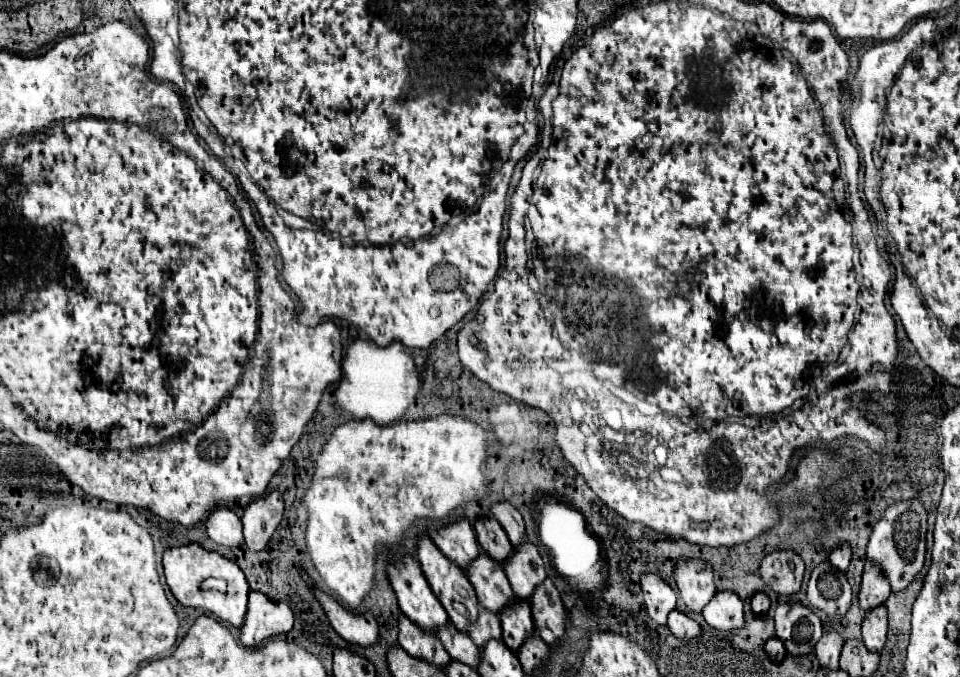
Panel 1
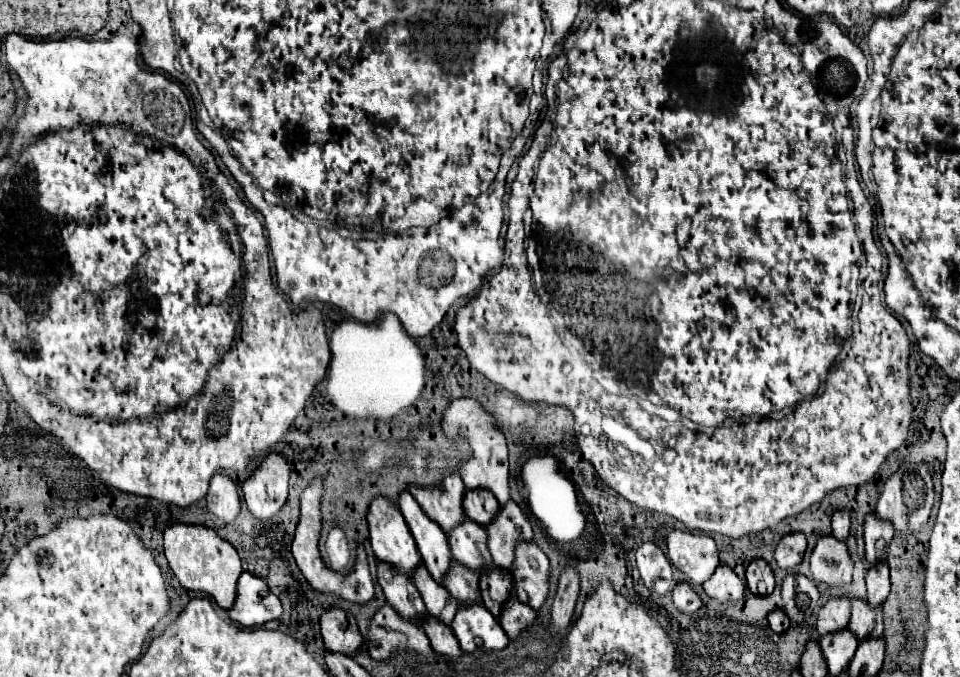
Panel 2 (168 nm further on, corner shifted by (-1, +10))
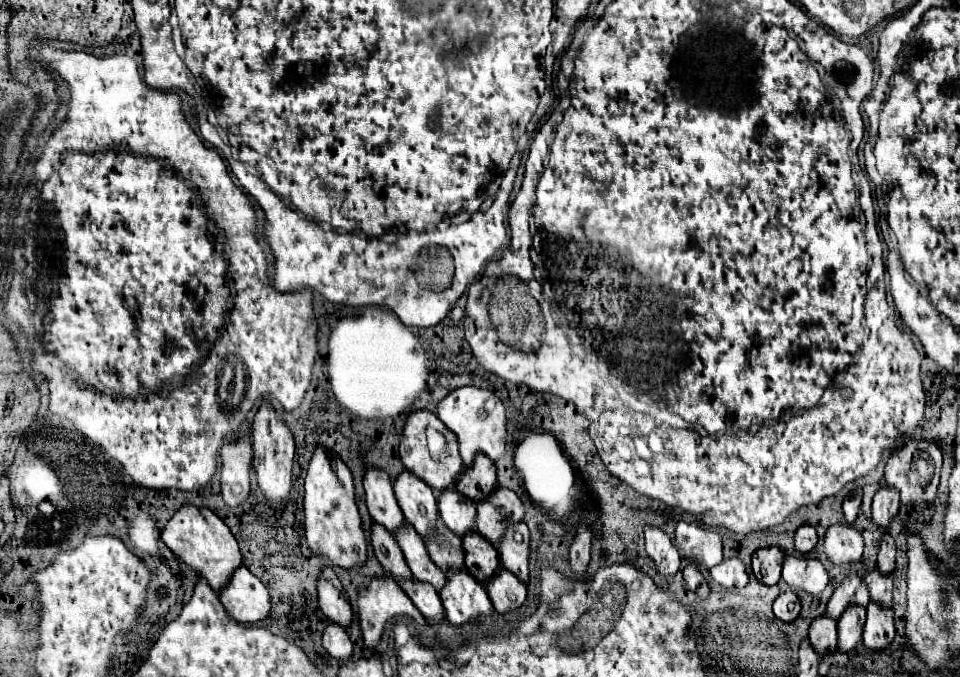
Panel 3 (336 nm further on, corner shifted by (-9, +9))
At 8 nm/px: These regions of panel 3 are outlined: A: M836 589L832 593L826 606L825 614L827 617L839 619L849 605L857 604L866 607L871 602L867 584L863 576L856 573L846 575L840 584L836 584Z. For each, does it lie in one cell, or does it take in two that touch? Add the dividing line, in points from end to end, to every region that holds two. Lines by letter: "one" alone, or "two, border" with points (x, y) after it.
A: one

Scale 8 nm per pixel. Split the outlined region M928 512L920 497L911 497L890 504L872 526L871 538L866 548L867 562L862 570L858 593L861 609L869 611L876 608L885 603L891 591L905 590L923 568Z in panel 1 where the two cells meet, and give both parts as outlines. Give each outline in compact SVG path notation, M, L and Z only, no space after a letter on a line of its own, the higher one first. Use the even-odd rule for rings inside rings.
M911 497L890 504L872 526L866 558L883 569L892 591L905 590L923 568L928 512L920 497Z
M867 559L862 570L862 581L858 593L861 609L869 611L885 603L891 591L889 579L883 569Z

